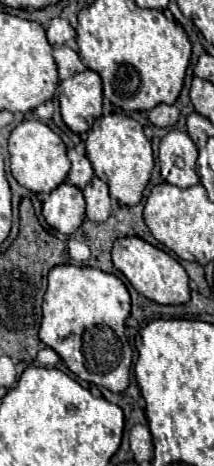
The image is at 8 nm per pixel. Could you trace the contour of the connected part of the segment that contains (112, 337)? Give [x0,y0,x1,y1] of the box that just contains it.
[39,265,133,393]

